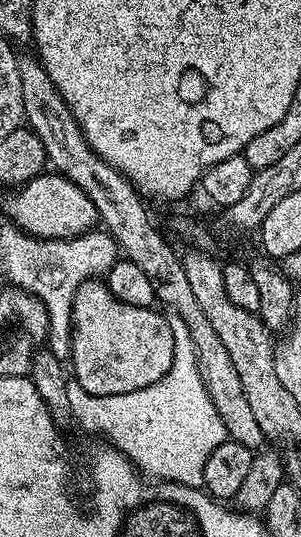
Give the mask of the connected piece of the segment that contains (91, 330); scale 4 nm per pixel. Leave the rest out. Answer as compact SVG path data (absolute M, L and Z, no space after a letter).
M89 278L86 283L80 285L80 289L74 294L72 299L72 311L70 313L70 321L72 320L72 368L70 366L71 375L76 375L79 391L89 392L95 396L109 396L110 394L130 394L131 392L140 392L146 386L154 386L166 373L172 368L174 362L174 334L172 333L172 325L169 317L163 316L162 313L156 312L155 307L135 308L126 302L122 302L117 296L109 290L107 283L100 278Z

